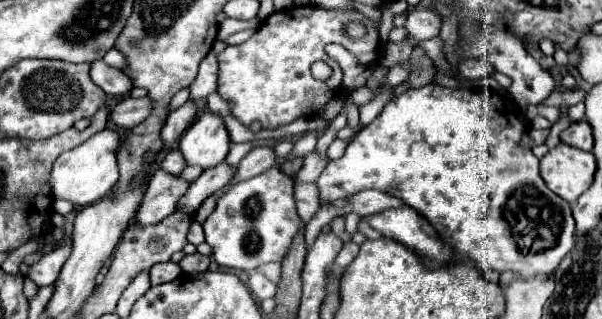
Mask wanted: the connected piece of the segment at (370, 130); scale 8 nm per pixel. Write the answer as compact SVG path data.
M430 83L394 97L382 113L366 125L346 147L346 153L330 161L318 183L320 201L336 201L364 189L378 189L400 197L424 215L438 235L454 249L457 259L476 263L484 273L516 269L522 277L550 273L574 247L572 207L552 193L540 177L540 161L524 151L518 141L526 131L526 119L518 109L498 111L490 95L448 89Z

